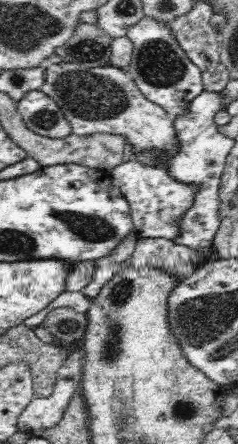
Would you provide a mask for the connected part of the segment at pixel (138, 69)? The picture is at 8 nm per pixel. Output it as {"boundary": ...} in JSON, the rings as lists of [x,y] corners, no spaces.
{"boundary":[[[145,16],[137,24],[127,27],[125,35],[133,41],[133,54],[131,64],[124,70],[143,96],[173,117],[188,113],[189,103],[204,91],[201,69],[191,62],[168,25]]]}

